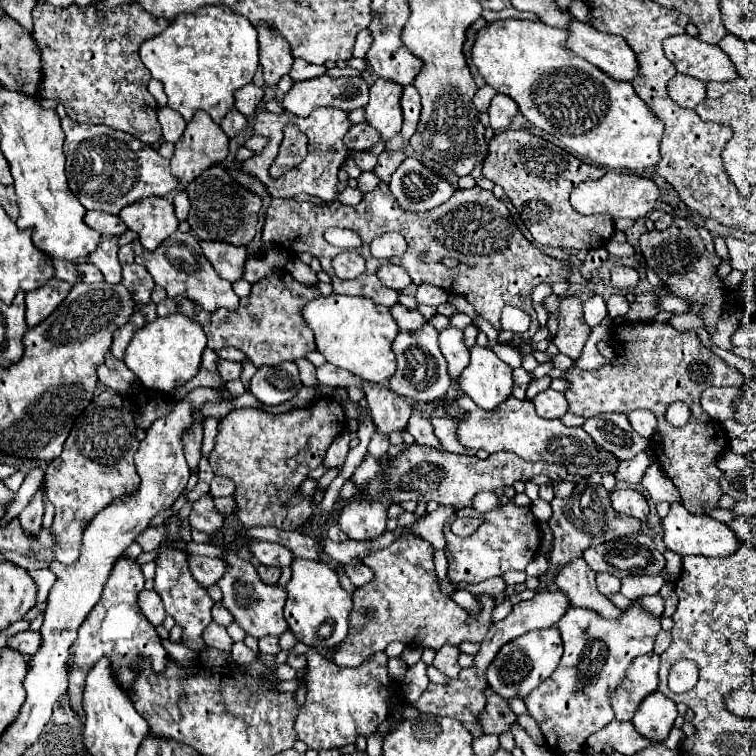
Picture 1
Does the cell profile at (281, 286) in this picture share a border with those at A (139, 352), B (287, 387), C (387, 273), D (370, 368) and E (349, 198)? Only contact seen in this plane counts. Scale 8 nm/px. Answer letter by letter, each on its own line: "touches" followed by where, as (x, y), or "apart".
A: touches (204, 333)
B: touches (276, 364)
C: apart
D: touches (306, 323)
E: apart

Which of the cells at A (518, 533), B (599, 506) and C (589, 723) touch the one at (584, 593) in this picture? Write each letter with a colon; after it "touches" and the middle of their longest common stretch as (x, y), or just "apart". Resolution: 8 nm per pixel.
A: apart
B: touches (566, 564)
C: touches (598, 613)

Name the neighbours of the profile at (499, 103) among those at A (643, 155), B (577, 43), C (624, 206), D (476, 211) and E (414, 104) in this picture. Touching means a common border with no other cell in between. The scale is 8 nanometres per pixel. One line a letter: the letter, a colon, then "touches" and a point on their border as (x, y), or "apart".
A: touches (510, 98)
B: apart
C: apart
D: apart
E: apart

